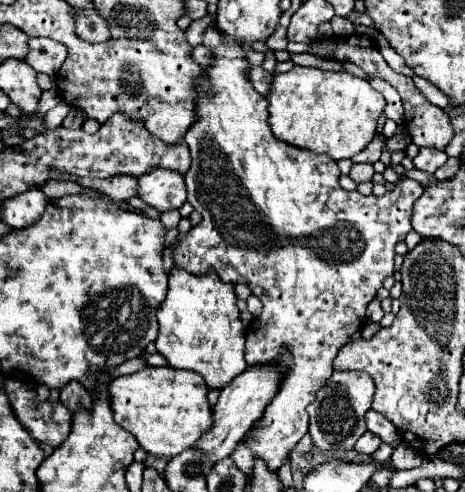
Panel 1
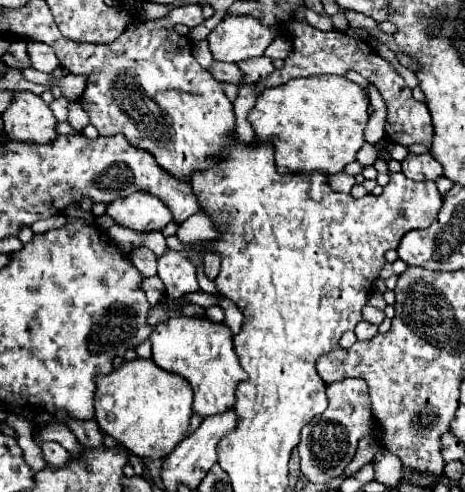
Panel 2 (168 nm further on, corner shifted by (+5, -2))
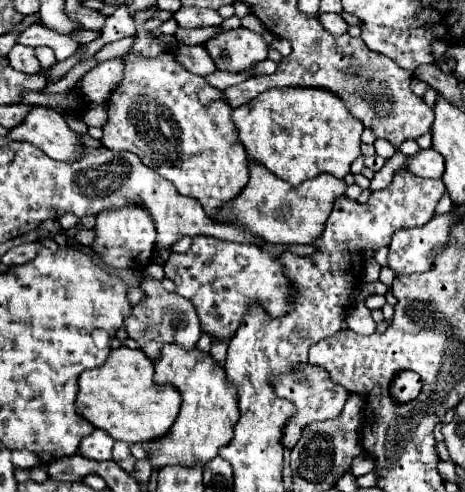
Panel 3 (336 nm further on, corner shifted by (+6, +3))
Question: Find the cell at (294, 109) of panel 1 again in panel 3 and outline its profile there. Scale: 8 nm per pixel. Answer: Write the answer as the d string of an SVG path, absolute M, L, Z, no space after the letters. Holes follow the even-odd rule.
M275 88L269 92L263 92L255 100L251 100L247 106L241 106L231 112L237 140L245 146L247 156L257 162L265 164L267 170L271 170L281 180L299 186L301 182L315 178L319 174L331 174L335 178L345 178L349 174L351 162L361 156L361 134L363 126L359 120L353 120L351 112L345 108L341 100L335 96L329 96L327 90L319 88Z

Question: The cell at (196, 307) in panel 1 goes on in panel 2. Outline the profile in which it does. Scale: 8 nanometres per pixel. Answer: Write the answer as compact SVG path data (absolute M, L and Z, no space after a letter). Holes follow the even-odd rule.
M186 297L168 299L168 319L158 323L152 341L152 359L164 371L176 373L184 377L194 391L194 413L208 417L214 413L222 413L224 409L234 407L234 389L240 381L246 379L246 371L242 369L238 355L232 343L232 331L224 323L214 323L208 317L186 317L182 313L182 305L188 305Z

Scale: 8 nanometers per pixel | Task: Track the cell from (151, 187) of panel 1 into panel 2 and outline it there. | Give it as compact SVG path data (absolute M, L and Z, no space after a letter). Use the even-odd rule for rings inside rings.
M136 191L128 197L120 197L114 203L108 205L106 213L124 227L136 229L136 231L152 231L152 229L164 229L172 221L172 213L168 205L164 205L162 199L158 199L152 193Z

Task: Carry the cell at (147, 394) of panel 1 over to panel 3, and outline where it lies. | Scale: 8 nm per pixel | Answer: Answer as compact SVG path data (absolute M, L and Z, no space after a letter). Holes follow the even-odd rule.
M119 346L111 350L105 364L81 374L75 406L75 412L81 418L91 422L95 428L105 430L113 440L145 444L169 432L179 414L181 398L175 388L157 386L153 382L153 362L149 362L143 352Z

